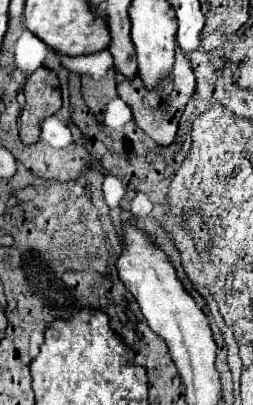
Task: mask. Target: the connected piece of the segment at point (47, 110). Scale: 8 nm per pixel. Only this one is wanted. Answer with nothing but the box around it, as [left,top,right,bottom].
[19,69,61,145]

